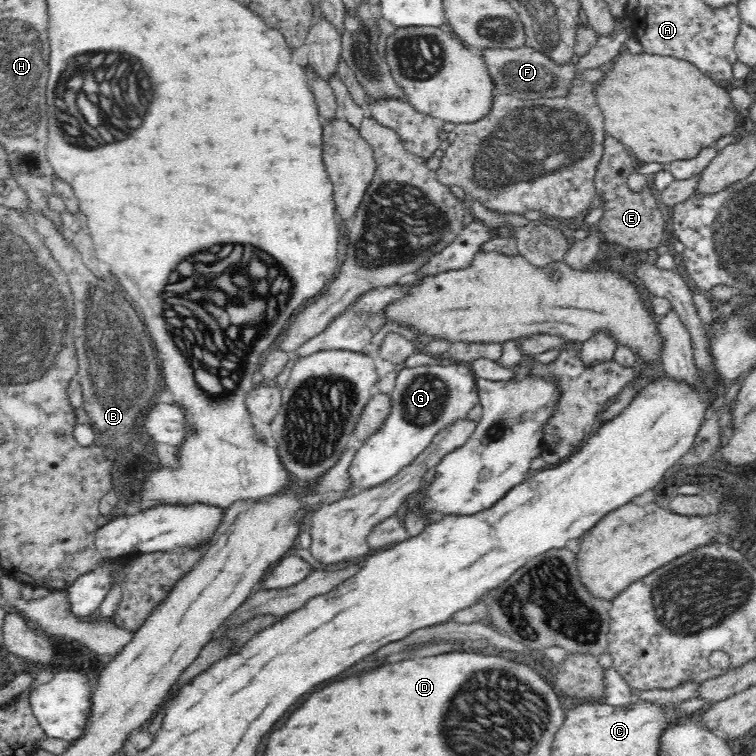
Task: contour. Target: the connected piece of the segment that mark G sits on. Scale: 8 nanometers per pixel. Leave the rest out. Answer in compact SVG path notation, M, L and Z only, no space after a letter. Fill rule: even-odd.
M422 365L402 368L396 374L394 390L389 393L389 411L385 419L372 436L357 442L360 448L356 450L349 468L354 488L357 491L367 489L392 478L414 462L414 458L418 458L420 452L424 452L428 448L437 430L453 423L454 419L466 417L468 411L479 404L477 386L474 384L473 378L474 375L466 365Z

